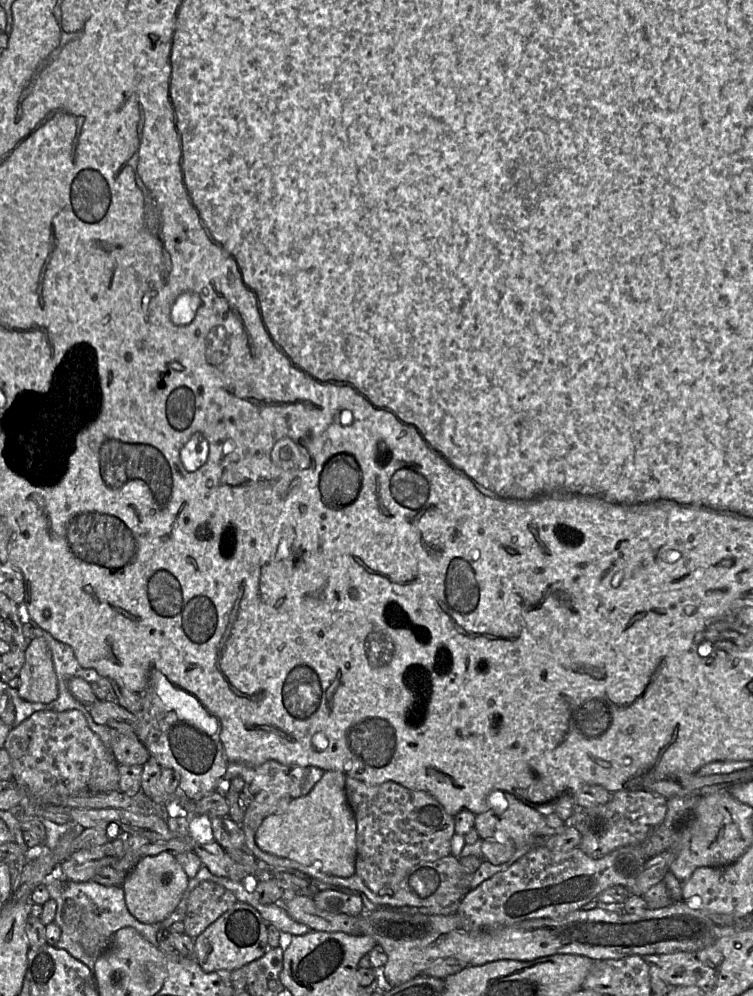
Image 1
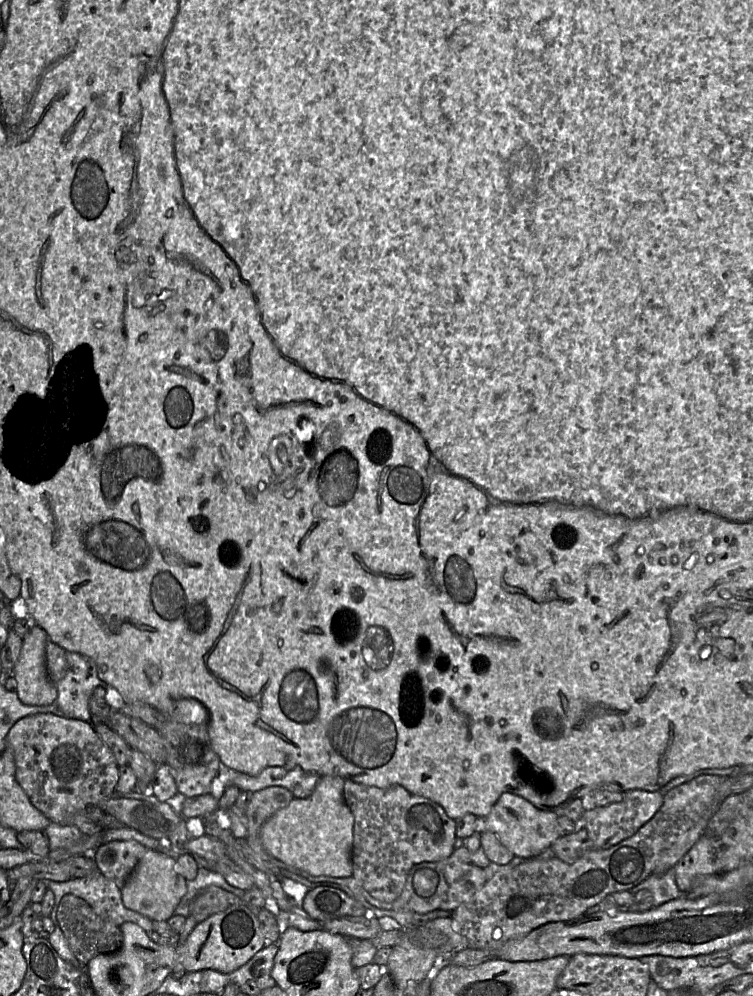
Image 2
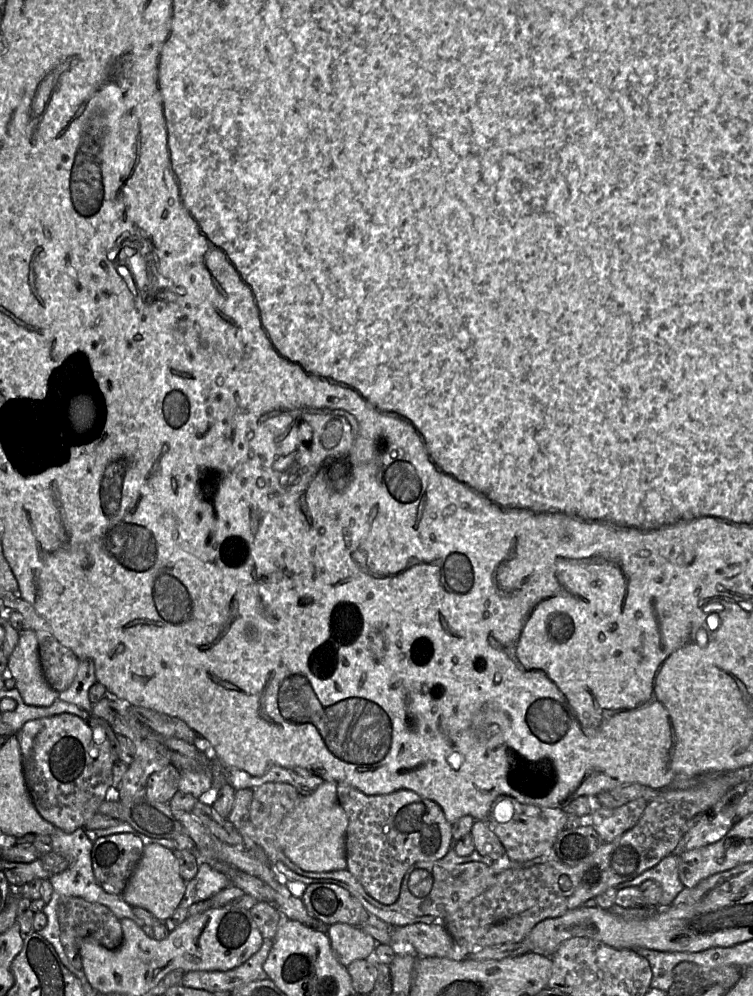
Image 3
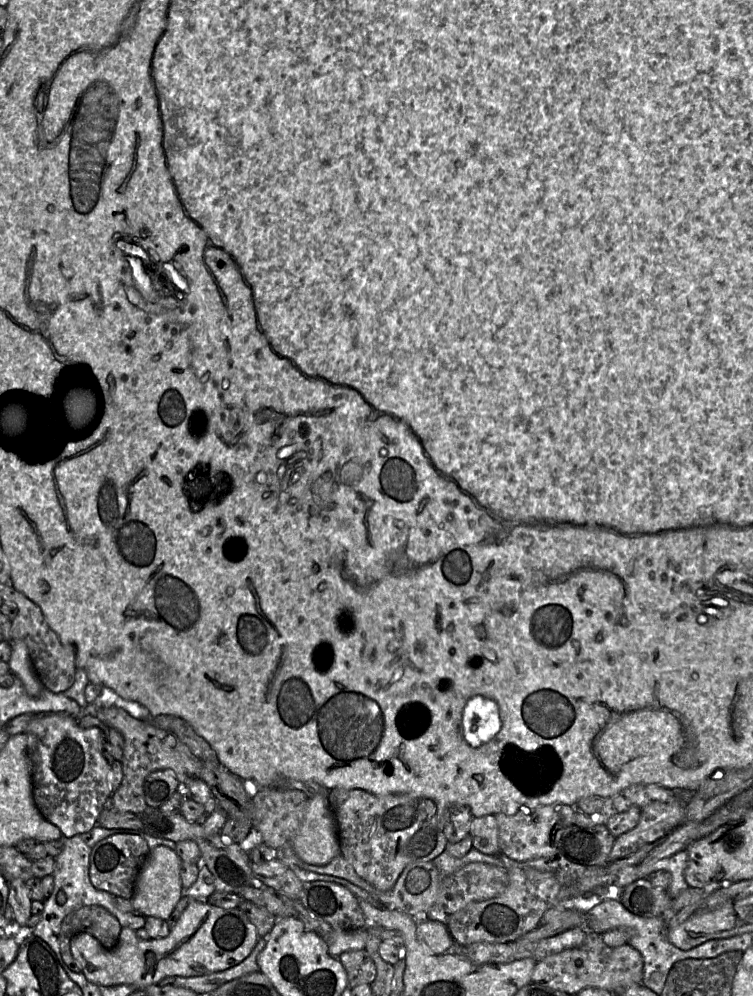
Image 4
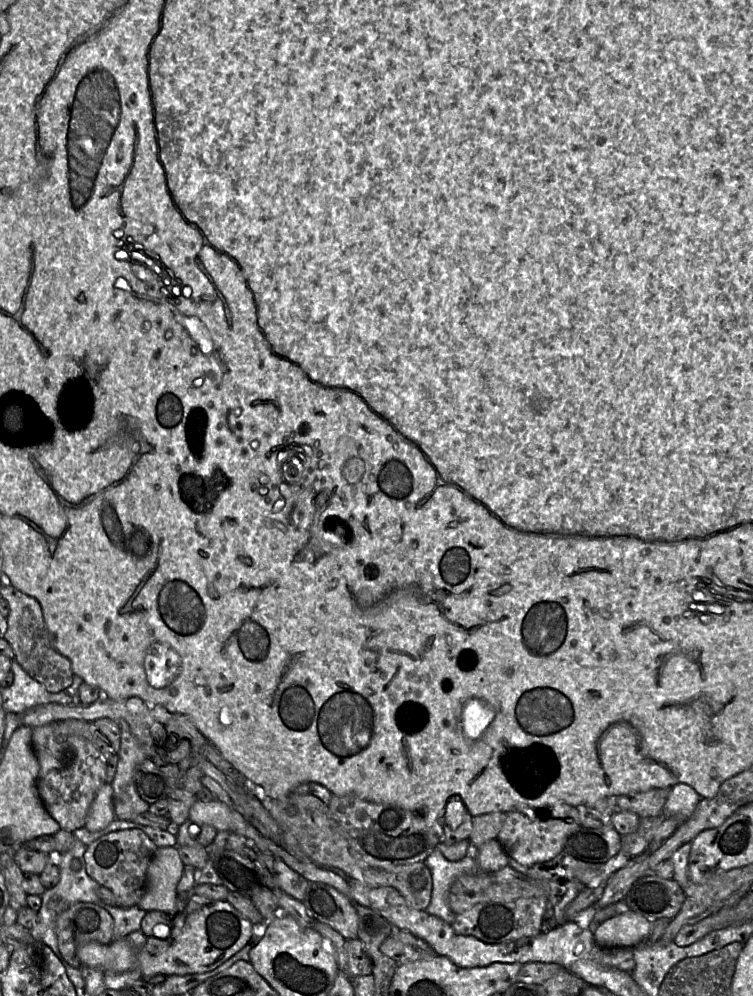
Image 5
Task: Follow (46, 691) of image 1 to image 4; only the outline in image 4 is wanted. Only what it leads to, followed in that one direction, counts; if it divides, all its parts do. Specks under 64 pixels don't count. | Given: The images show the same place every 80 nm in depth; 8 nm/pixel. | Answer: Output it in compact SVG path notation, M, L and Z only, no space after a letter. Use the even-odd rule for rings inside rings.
M20 639L11 640L10 643L10 672L21 680L29 696L39 696L44 686L34 671L26 643Z

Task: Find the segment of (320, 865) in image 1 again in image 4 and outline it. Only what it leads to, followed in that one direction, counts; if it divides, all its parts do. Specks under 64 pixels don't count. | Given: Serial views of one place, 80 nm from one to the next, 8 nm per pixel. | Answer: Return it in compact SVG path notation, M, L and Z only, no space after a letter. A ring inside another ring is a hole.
M327 793L309 799L304 819L293 838L297 856L311 865L325 865L341 855L338 832Z

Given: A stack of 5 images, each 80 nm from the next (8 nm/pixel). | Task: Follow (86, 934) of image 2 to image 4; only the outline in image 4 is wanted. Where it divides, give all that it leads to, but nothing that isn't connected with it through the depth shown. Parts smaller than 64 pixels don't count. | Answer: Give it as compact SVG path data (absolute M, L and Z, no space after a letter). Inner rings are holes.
M84 905L70 912L61 923L59 942L64 962L74 972L81 969L73 957L71 940L78 933L85 933L96 938L106 949L114 948L122 926L118 919L107 909L98 905Z

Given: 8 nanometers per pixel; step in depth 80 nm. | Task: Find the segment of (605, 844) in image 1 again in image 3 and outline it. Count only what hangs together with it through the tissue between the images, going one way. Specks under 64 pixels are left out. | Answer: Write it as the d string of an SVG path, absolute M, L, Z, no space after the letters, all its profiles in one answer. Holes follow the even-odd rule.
M642 798L634 799L617 808L594 805L585 818L598 833L603 843L608 843L631 829L640 819L648 802Z

